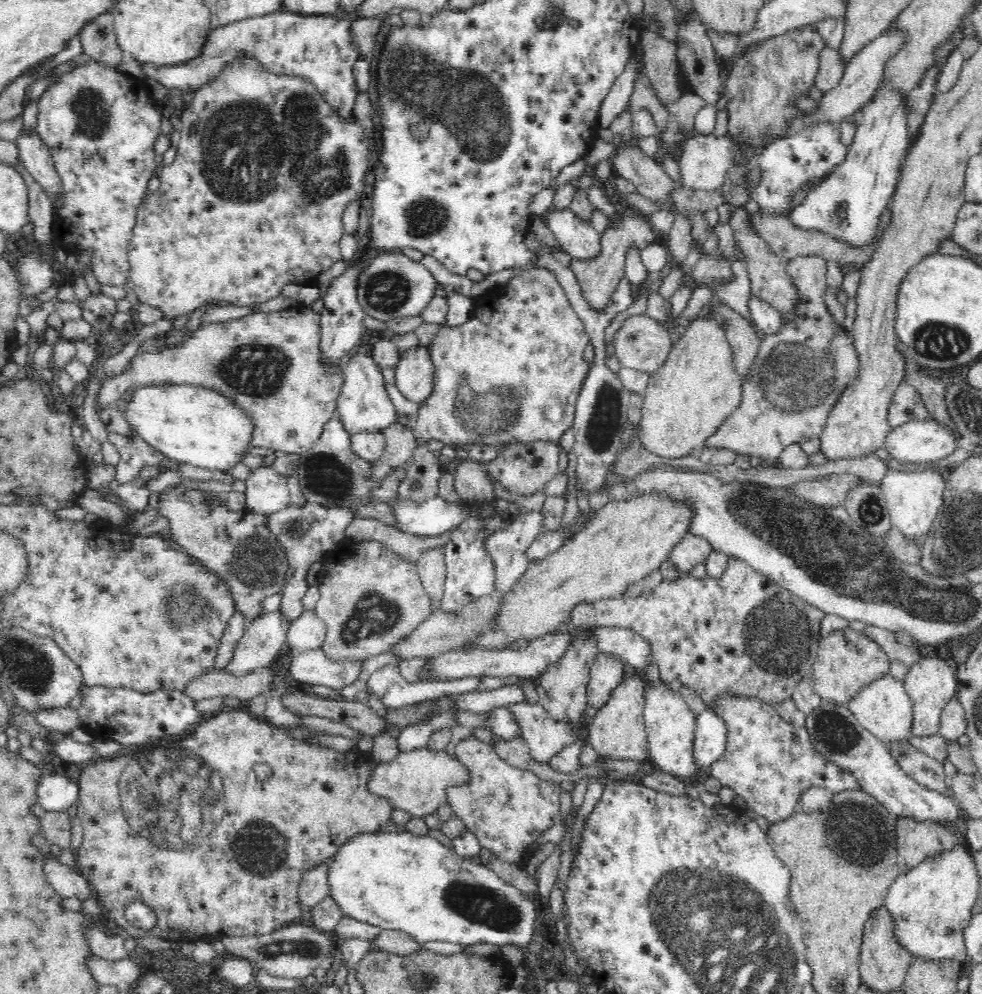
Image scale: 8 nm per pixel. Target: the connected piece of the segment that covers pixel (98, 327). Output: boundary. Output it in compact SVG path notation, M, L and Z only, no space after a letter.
M100 293L88 295L80 307L82 318L89 322L97 333L109 331L113 315L118 311L115 300Z

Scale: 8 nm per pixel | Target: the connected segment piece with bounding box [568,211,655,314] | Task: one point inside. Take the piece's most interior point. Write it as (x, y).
(597, 280)

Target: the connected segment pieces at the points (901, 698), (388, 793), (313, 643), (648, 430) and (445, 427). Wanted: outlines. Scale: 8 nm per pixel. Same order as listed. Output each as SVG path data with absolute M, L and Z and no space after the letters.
M886 674L868 686L862 687L848 702L848 707L860 724L884 744L909 740L913 736L913 702L904 682Z
M425 748L399 753L387 763L373 764L369 770L365 789L378 798L383 798L391 810L407 812L412 817L424 816L436 812L436 808L445 804L445 788L450 783L465 779L463 768L455 758L445 752L432 754Z
M304 611L291 620L286 645L292 652L320 649L325 630L325 624L316 616L315 611Z
M708 305L709 309L701 311L696 318L691 319L688 324L682 325L682 334L678 341L667 352L664 362L651 374L650 384L648 384L648 390L644 394L643 406L642 406L642 424L640 424L640 439L642 443L659 456L668 456L669 458L682 458L684 454L688 452L699 452L702 449L704 439L711 434L724 422L725 418L728 418L730 414L734 412L740 406L742 397L745 393L745 385L742 375L736 370L734 364L734 347L730 342L729 331L732 322L726 319L726 315L720 315L714 313L711 310L711 305Z
M535 268L524 272L518 278L512 278L508 284L497 287L491 295L484 299L476 299L475 302L477 306L473 309L470 320L466 324L462 324L458 328L442 326L442 330L430 342L430 356L433 358L436 367L434 392L420 406L416 424L413 427L415 438L417 440L422 439L424 442L432 439L442 440L444 444L453 447L463 446L472 439L476 439L480 443L492 443L494 445L512 439L548 439L557 443L564 430L572 426L575 400L586 369L590 366L582 359L583 350L589 344L589 336L585 331L583 322L579 319L577 312L570 304L568 297L560 288L555 277L545 270L536 270Z

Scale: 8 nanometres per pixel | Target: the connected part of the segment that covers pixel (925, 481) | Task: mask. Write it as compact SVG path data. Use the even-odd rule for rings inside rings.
M936 468L916 470L887 470L880 488L885 497L890 523L910 538L923 538L930 530L939 506L943 502L946 473Z

